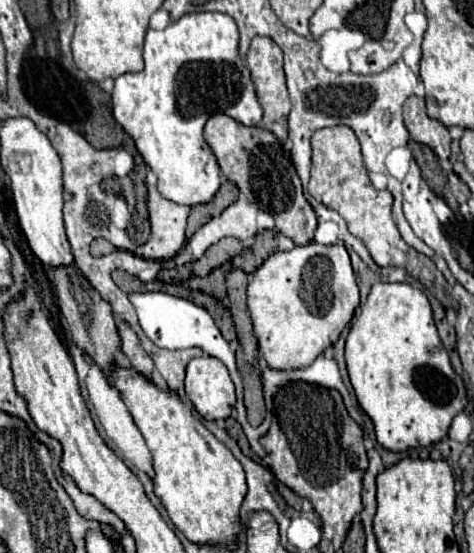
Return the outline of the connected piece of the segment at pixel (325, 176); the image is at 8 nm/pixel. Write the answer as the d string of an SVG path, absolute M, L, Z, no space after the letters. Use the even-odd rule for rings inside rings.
M332 126L332 128L322 128L322 130L316 130L316 132L314 132L314 136L312 136L312 170L310 170L308 192L310 192L316 200L320 200L324 206L336 210L336 212L346 220L348 230L366 244L368 252L372 254L372 260L374 260L378 266L400 266L400 268L404 268L412 278L420 280L442 304L444 304L446 300L450 300L448 282L446 282L444 276L436 270L434 262L432 262L430 258L426 258L424 254L418 254L414 248L410 248L410 246L402 240L402 236L400 236L400 232L398 232L398 228L396 228L396 224L394 224L394 220L392 220L392 212L390 212L390 208L392 208L392 194L390 194L388 190L376 190L376 188L370 184L368 172L366 172L366 168L364 168L364 164L362 164L360 142L358 142L354 130L350 130L350 126Z

